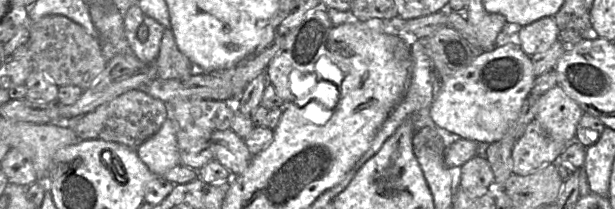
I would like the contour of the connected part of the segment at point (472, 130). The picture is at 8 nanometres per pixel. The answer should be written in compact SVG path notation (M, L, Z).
M509 42L492 50L479 51L467 67L448 78L440 78L430 106L430 119L457 139L492 144L505 136L518 117L535 79L531 57L520 45Z

